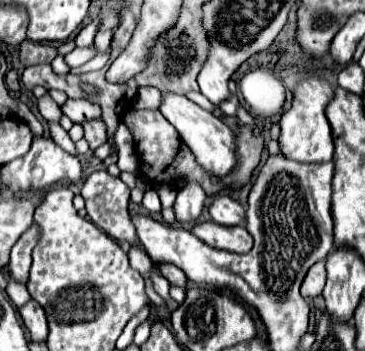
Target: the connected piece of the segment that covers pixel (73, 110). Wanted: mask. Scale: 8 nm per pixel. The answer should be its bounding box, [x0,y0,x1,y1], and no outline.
[61,98,99,124]

